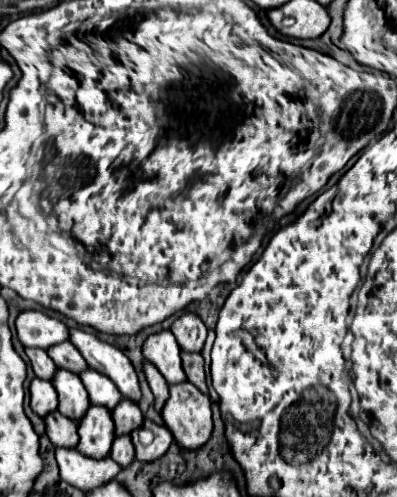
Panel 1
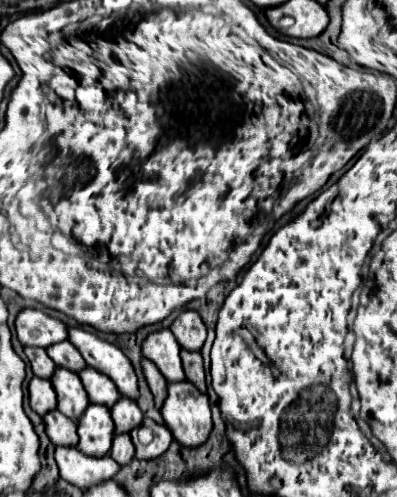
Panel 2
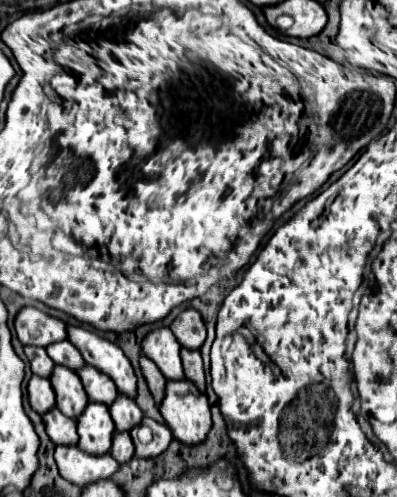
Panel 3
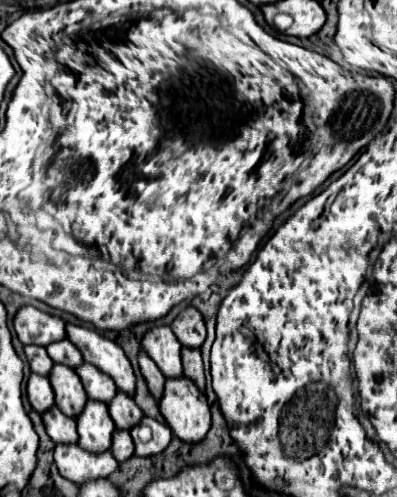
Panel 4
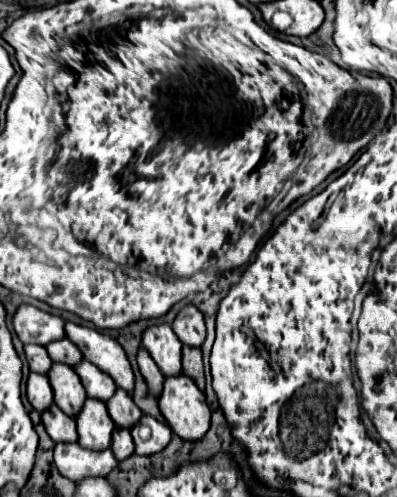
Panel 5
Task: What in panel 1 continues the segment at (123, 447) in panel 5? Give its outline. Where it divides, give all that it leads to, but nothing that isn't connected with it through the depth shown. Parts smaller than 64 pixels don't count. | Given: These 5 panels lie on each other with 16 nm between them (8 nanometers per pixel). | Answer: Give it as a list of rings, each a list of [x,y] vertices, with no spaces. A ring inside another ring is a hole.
[[[122,434],[122,436],[116,436],[116,438],[114,438],[110,456],[112,456],[120,466],[122,466],[122,464],[130,464],[130,462],[134,460],[134,444],[132,444],[132,440],[130,440],[128,434]]]

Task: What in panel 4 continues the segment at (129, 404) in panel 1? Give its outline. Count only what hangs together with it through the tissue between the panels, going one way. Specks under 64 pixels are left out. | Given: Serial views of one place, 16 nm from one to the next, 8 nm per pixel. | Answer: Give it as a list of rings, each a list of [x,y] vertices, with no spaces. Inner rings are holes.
[[[118,390],[114,400],[108,402],[108,412],[110,412],[110,416],[112,416],[118,430],[134,428],[140,422],[140,418],[144,416],[142,410],[134,404],[134,400],[122,390]]]

